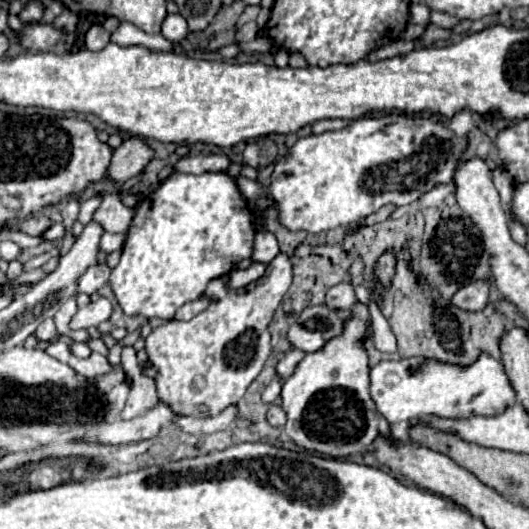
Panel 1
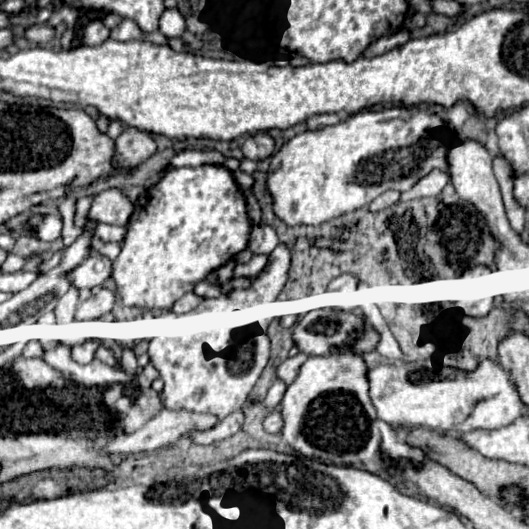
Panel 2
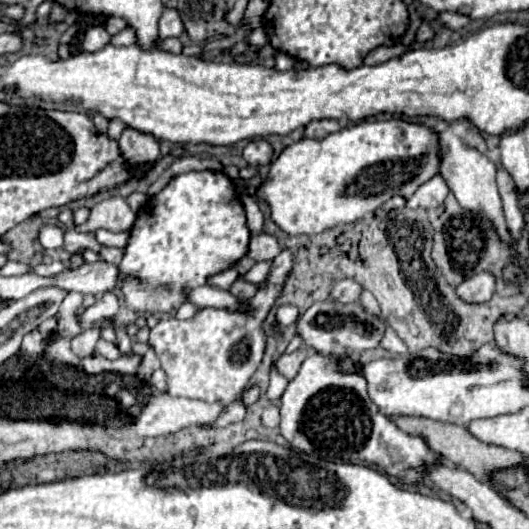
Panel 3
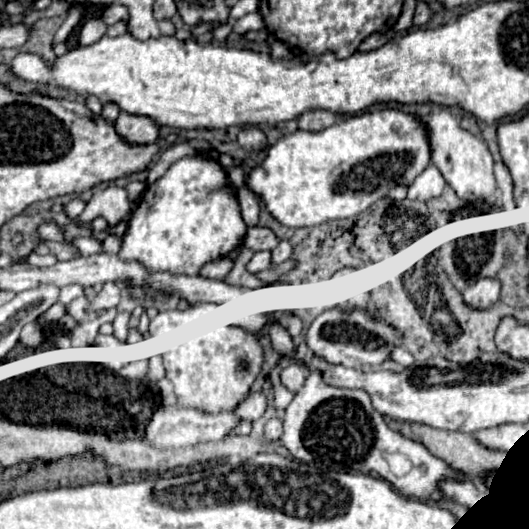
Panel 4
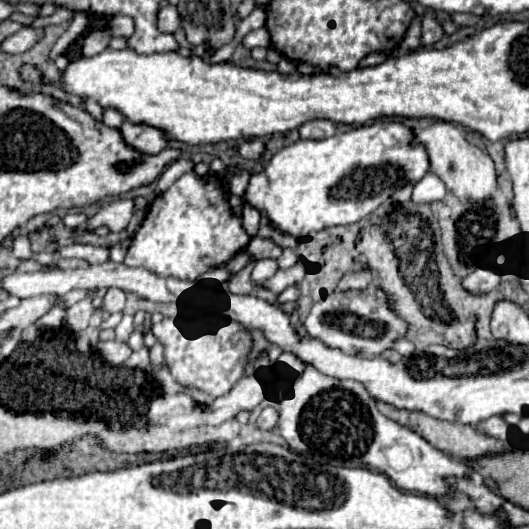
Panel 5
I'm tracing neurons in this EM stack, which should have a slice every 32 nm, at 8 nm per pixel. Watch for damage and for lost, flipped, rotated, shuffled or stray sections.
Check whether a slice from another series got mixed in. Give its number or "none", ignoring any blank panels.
none

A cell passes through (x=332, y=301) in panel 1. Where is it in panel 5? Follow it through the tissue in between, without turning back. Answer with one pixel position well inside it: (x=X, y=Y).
(x=353, y=282)

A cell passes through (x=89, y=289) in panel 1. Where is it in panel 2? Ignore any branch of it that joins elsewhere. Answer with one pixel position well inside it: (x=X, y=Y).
(x=97, y=268)

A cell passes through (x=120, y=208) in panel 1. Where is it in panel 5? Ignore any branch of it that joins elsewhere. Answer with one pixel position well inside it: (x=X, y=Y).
(x=117, y=216)

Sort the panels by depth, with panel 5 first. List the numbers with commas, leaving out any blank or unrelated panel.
5, 4, 3, 2, 1

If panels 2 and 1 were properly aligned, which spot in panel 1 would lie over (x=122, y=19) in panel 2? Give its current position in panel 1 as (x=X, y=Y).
(x=123, y=23)

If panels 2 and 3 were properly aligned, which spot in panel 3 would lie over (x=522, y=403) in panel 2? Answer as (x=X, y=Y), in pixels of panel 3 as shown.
(x=520, y=392)

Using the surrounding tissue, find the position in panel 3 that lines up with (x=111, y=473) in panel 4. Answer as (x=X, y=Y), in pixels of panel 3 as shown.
(x=107, y=461)

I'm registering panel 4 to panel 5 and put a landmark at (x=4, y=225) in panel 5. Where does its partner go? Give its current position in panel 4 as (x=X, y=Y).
(x=1, y=215)

